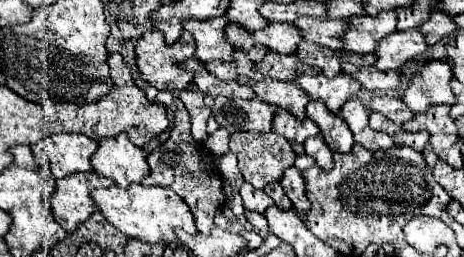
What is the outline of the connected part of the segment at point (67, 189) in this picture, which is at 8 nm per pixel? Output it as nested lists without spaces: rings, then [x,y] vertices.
[[[75,173],[75,177],[63,177],[63,181],[57,181],[57,193],[53,195],[53,205],[51,205],[55,221],[67,233],[73,233],[79,223],[87,221],[91,213],[97,211],[91,189],[111,187],[111,185],[115,185],[111,179],[99,177],[97,173],[89,173],[89,179],[87,173]]]

